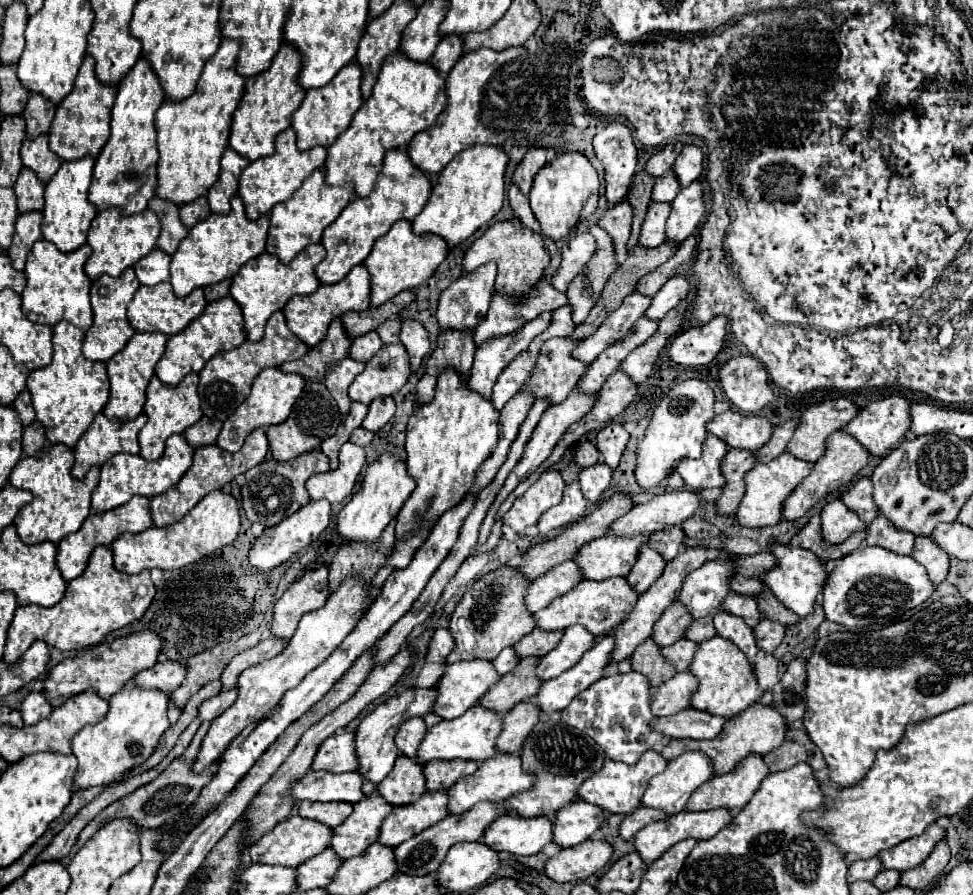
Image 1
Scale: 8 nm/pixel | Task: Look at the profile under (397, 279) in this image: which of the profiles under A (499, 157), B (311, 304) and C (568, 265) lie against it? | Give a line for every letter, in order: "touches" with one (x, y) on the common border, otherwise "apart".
A: touches (430, 233)
B: touches (370, 282)
C: apart

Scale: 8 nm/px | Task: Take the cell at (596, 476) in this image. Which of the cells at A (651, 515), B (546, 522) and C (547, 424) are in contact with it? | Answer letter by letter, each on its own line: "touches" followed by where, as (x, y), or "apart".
A: apart
B: touches (583, 495)
C: apart

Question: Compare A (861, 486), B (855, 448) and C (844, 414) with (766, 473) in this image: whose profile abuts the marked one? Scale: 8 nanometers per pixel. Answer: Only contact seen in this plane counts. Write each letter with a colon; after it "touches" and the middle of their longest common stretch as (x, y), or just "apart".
A: apart
B: touches (793, 491)
C: touches (799, 458)

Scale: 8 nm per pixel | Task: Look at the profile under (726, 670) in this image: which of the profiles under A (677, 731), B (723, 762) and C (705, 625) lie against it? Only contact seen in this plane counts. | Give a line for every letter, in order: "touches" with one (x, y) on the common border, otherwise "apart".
A: touches (708, 712)
B: touches (743, 711)
C: touches (707, 639)

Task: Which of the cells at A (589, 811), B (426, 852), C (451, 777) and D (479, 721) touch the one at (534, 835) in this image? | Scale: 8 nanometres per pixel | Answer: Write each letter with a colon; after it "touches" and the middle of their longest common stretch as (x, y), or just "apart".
A: touches (552, 829)
B: touches (489, 825)
C: apart
D: apart

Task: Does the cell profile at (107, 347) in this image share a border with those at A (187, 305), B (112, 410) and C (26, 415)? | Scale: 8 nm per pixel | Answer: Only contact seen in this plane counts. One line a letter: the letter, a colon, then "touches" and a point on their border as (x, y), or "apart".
A: touches (127, 309)
B: touches (122, 348)
C: apart

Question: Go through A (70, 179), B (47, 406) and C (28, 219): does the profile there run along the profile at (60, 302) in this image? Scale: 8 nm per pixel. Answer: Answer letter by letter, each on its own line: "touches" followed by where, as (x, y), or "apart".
A: touches (60, 249)
B: touches (70, 323)
C: touches (29, 251)

